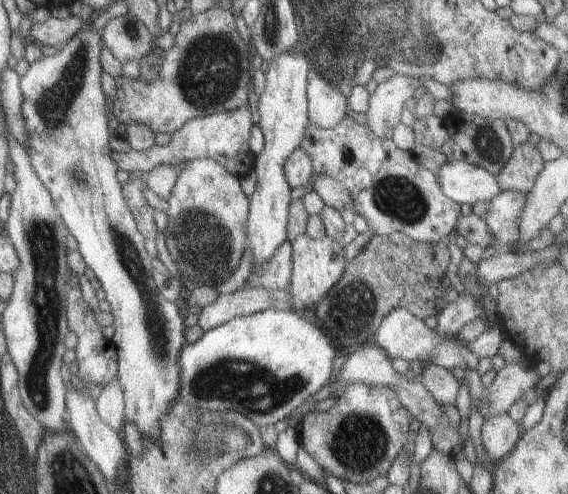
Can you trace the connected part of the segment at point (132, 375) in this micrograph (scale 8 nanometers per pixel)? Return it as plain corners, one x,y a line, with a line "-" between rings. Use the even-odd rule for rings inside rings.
90,25
83,26
80,28
65,44
56,47
56,52
52,55
41,56
33,62
29,63
29,67
26,69
24,75
19,77
19,90
22,94
21,101
21,112
25,130
27,133
27,155
29,156
29,164
31,165
38,181
48,190
50,199
52,200
53,206
55,207
57,214
60,216
62,223
66,226
67,233
72,235
76,240
76,249
82,256
85,267
88,267
94,277
100,282
100,287
105,293
105,299
109,303
109,312
113,317
111,326
114,329
113,335
109,341
109,344
116,350
117,355
117,375
115,380
118,382
120,389
123,393
123,414
126,422
132,423
134,427
141,433
142,436
146,436
151,440
156,440
159,437
159,419
170,409
170,406
176,401
179,394
179,381
180,381
180,370
177,366
177,355
179,349
185,345
184,343
184,332
185,325
183,324
183,318
178,314
179,310
174,302
169,302
164,299
158,290
156,289
155,283
152,279
151,274
151,259
147,254
146,248
144,247
143,241
145,238
138,233
134,218
128,209
124,198
121,194
121,185
116,180
116,170
114,160
111,158
110,146
110,131
108,130
108,117
106,117
106,109
109,107
108,99
104,96
102,89
100,88
100,72
101,67
99,64
99,55
102,49
103,43
98,31
91,28

